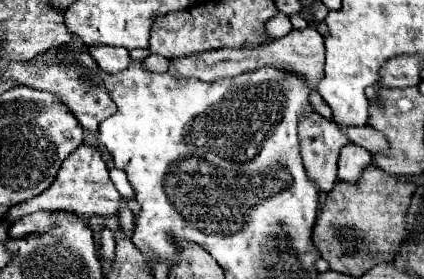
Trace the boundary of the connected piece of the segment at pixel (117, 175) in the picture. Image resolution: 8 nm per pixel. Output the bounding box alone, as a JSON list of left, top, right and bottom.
[109,169,135,203]

